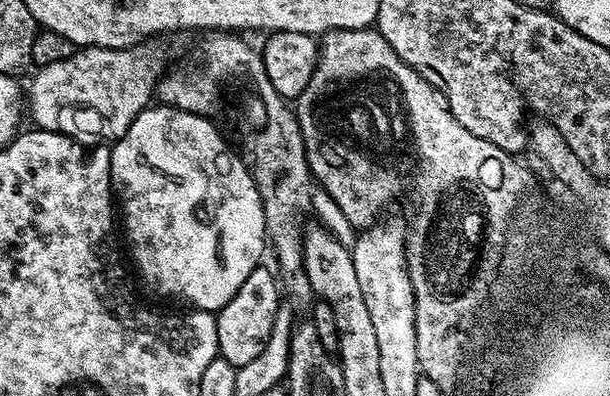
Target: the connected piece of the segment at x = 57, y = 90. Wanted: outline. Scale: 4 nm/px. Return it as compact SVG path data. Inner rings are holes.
M142 43L127 49L91 45L78 48L63 63L40 66L29 89L27 85L27 113L33 116L32 124L38 129L81 133L85 129L81 120L86 109L98 117L102 135L109 137L105 139L122 137L134 119L150 108L157 82L166 72L165 53L153 44L157 43ZM73 117L77 120L74 125Z

